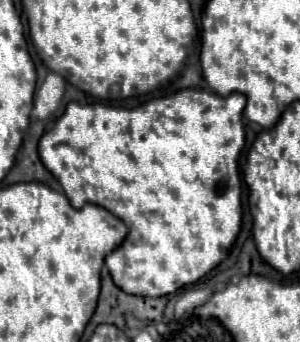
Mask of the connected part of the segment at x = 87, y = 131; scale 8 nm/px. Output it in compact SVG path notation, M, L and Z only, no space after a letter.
M179 90L171 96L165 98L153 98L137 108L115 108L115 106L103 106L103 104L77 104L71 102L65 110L65 114L55 122L55 126L43 134L43 138L39 140L39 156L41 162L47 166L47 170L59 180L59 184L63 186L69 202L75 208L81 208L85 204L97 204L103 206L105 210L109 210L113 216L117 216L119 220L125 222L125 226L129 228L127 240L113 250L107 258L105 264L111 272L113 282L127 294L133 296L147 296L147 298L159 298L159 296L167 296L173 294L181 288L185 288L187 284L193 284L197 280L201 280L205 274L209 274L213 268L217 268L223 260L227 260L231 248L237 242L237 236L243 228L243 204L241 204L241 174L239 174L239 158L241 152L245 148L245 126L243 126L243 110L245 110L247 98L243 94L231 94L227 98L207 92L207 90Z

